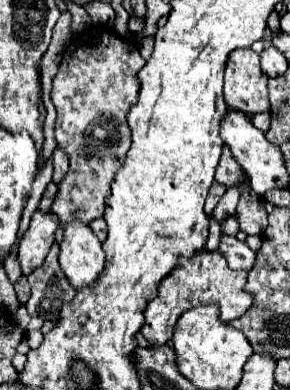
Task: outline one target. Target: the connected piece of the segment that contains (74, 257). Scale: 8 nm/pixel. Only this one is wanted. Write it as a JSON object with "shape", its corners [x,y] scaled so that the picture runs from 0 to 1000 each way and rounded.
{"shape":[[[234,569],[221,574],[221,615],[207,621],[200,667],[241,728],[276,744],[338,713],[359,687],[366,651],[303,574]]]}

